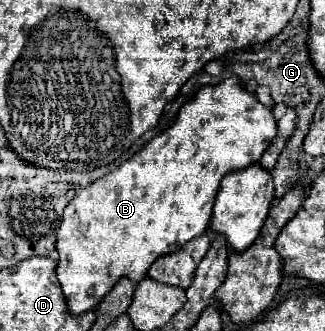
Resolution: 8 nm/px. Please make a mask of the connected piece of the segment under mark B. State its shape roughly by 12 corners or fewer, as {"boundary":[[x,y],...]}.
{"boundary":[[233,75],[65,207],[69,311],[203,235],[273,107]]}

